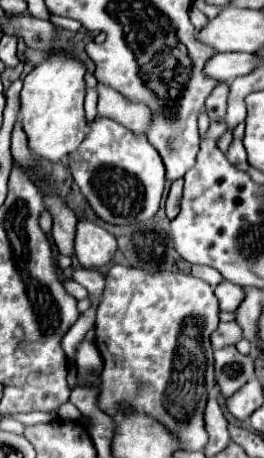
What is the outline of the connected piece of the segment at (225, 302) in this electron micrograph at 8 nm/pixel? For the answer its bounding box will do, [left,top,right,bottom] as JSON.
[214,280,244,312]

